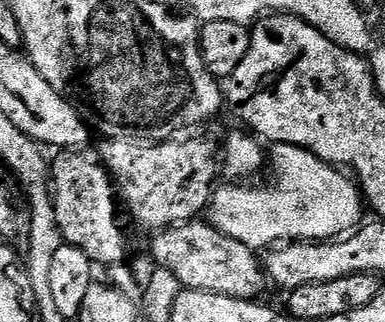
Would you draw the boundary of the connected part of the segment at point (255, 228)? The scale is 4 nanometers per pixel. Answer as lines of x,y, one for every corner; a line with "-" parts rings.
275,145
268,153
268,169
274,172
274,178
267,185
254,185
258,183
226,183
226,186
215,188
214,195
210,199
208,206
208,221
216,231
228,235
228,239
236,239
239,243
244,243
244,247
255,251
266,251
271,247
281,246
283,243
293,243
296,241
333,241
341,239
354,233
363,224
362,209
364,210
364,198
356,184
353,176
347,175
341,168
329,165
327,161
321,161
315,153
309,153
306,149
301,149
295,145

